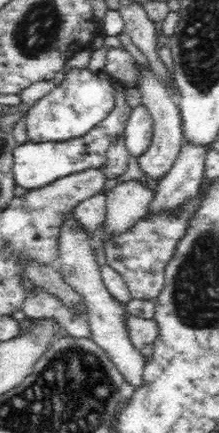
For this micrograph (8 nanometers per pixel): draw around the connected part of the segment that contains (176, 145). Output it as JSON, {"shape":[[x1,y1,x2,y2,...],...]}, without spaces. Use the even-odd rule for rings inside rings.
{"shape":[[136,65,136,86,141,93,143,105,148,108,153,119,153,136,150,147,137,157,137,163,144,176,159,180,166,176,168,170,174,165,183,146,181,113,176,96,170,95,170,92,166,90,167,86,156,78,156,73,151,69]]}

